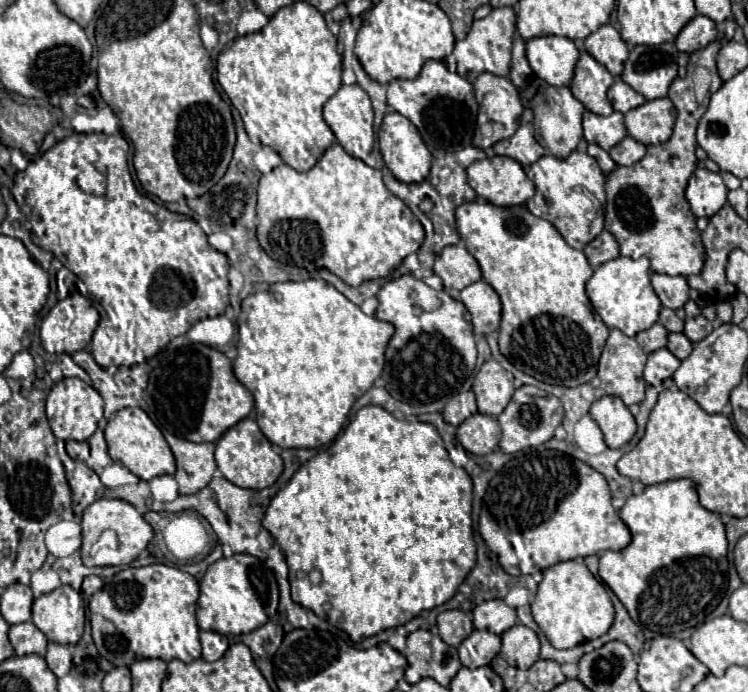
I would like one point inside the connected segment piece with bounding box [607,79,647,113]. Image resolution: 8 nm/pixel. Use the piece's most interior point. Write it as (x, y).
(623, 98)

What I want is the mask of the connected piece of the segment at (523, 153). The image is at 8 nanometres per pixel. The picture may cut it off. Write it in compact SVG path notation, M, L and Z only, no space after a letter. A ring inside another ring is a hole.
M529 109L521 117L521 125L519 125L517 133L509 139L495 143L493 151L497 155L519 161L523 165L523 169L527 169L531 163L535 163L539 157L545 155L545 149L533 137L533 117L531 117Z

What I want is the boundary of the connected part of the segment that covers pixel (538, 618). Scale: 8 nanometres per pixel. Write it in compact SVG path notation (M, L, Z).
M571 559L557 563L543 571L543 581L531 603L533 619L555 649L569 649L583 641L597 639L607 633L613 623L613 603L583 559Z

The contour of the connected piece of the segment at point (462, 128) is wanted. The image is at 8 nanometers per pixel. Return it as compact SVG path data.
M427 61L415 79L395 79L387 85L387 105L405 115L421 133L431 151L457 151L471 143L477 119L477 101L473 85L457 73L451 73L443 61Z

